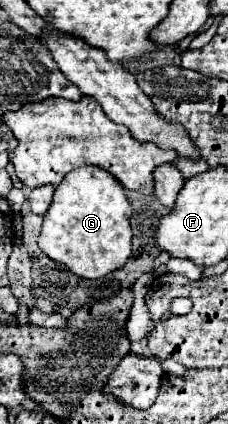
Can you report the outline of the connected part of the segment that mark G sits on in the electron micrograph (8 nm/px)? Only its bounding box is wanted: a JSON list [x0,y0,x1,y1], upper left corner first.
[38,166,132,278]

